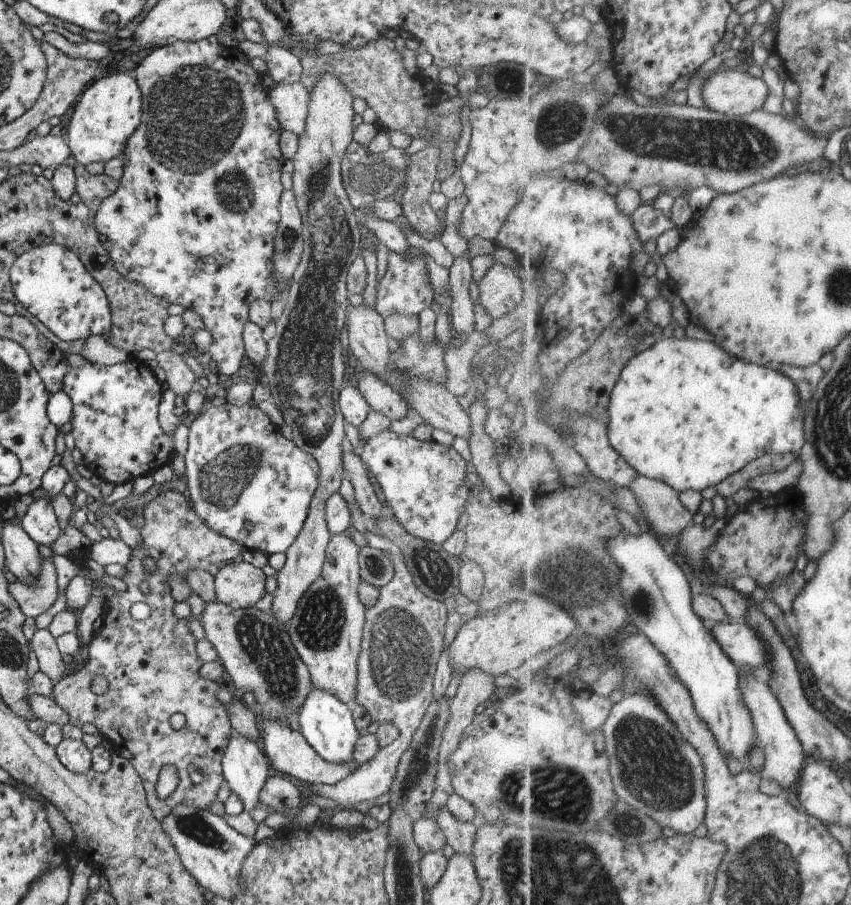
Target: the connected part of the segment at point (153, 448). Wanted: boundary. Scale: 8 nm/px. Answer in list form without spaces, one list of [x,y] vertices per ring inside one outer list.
[[[129,357],[126,362],[113,365],[98,365],[86,363],[82,368],[72,368],[62,378],[62,390],[72,404],[71,426],[69,432],[74,440],[74,446],[82,454],[82,471],[95,474],[101,481],[111,484],[123,484],[133,481],[138,476],[152,474],[163,464],[169,464],[175,455],[171,436],[161,431],[157,423],[157,404],[161,398],[164,386],[157,382],[152,370],[146,362],[140,362]]]

